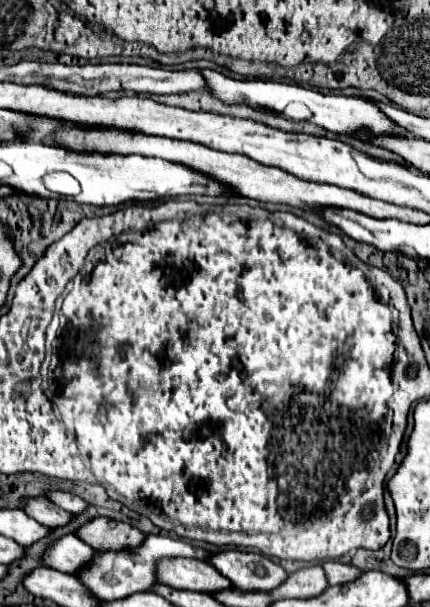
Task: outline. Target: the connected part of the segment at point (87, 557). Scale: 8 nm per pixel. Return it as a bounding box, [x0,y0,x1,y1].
[45,534,97,574]

